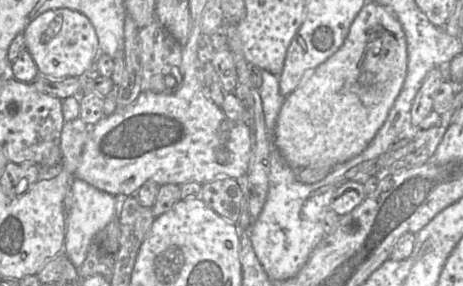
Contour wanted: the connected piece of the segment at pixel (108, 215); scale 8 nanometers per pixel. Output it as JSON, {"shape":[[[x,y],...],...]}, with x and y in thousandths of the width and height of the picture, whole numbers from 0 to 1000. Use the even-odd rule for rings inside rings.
{"shape":[[[162,619],[153,633],[153,657],[158,671],[158,713],[143,752],[143,815],[136,881],[153,920],[164,937],[171,937],[186,906],[190,867],[203,822],[225,801],[255,755],[259,699]]]}

